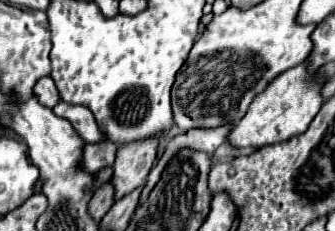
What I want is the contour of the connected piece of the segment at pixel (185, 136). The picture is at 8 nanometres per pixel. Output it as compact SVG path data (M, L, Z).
M225 124L221 128L193 128L189 132L183 132L179 136L175 136L167 150L163 152L163 156L159 158L157 166L149 172L147 176L147 182L143 186L143 192L141 192L141 200L139 200L139 206L145 204L145 198L149 198L149 192L151 188L157 184L157 180L161 178L161 172L163 168L167 168L169 164L169 158L173 158L177 152L181 152L183 148L193 148L193 150L199 150L199 152L205 152L205 154L213 154L227 138L229 130L233 128L233 124Z

